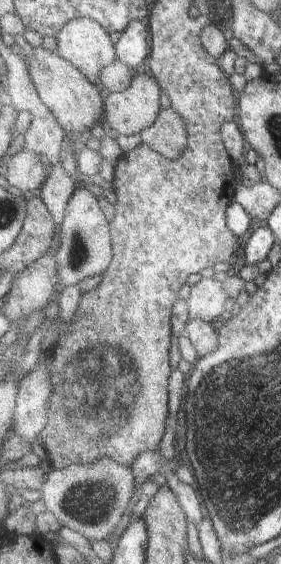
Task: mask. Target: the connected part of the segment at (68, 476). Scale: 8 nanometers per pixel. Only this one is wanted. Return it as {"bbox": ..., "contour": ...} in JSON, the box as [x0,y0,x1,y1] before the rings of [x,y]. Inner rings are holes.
{"bbox":[45,456,136,541],"contour":[[[105,456],[93,464],[73,464],[67,469],[59,468],[47,477],[45,497],[49,512],[65,527],[74,530],[91,541],[107,540],[123,515],[127,513],[129,504],[136,499],[136,477],[131,466],[121,465],[112,457]]]}

